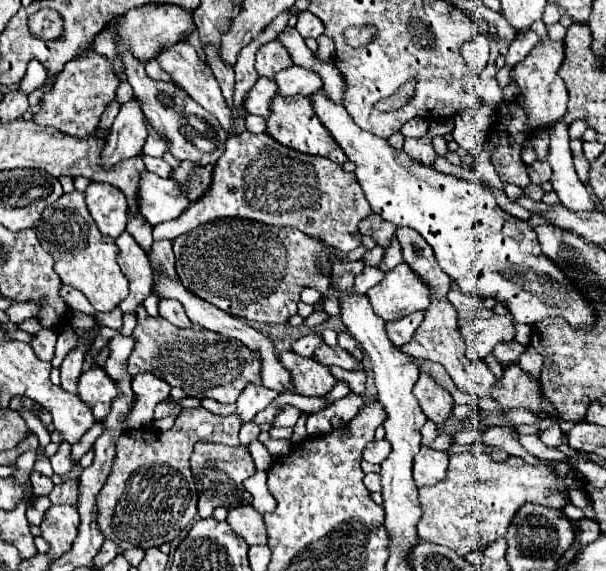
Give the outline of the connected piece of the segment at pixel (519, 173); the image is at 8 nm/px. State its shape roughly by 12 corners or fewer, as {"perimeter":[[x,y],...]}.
{"perimeter":[[548,38],[514,66],[520,94],[494,122],[490,162],[526,188],[520,158],[538,128],[566,114],[556,74],[564,44]]}

